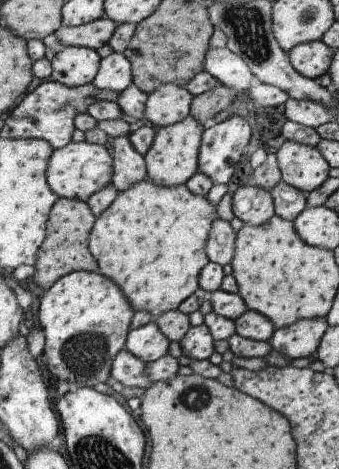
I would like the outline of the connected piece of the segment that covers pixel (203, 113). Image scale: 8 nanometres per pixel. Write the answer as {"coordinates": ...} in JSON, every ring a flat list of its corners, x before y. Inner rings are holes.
{"coordinates":[[220,83,214,89,193,98,190,116,196,118,200,126,207,127,216,114,229,109,234,99,233,90]]}

